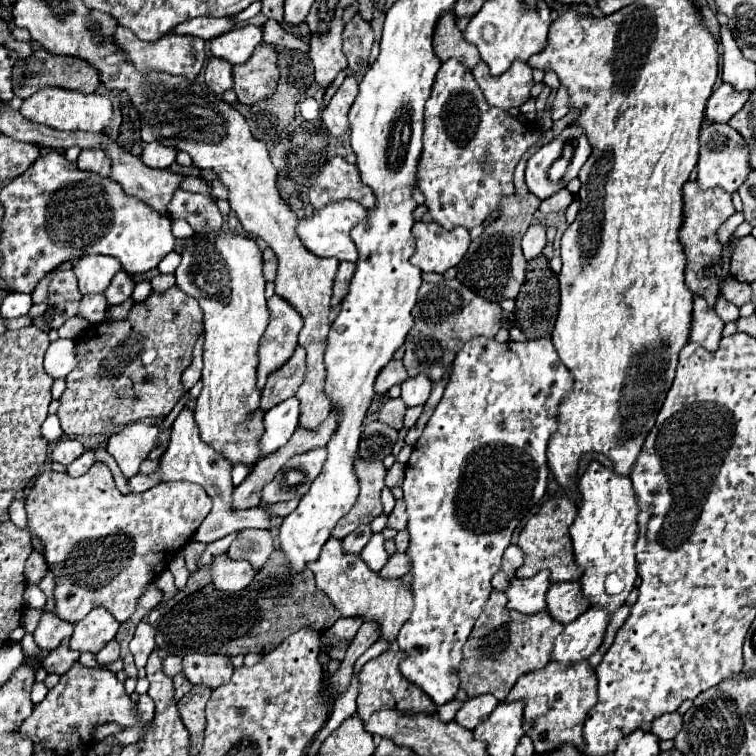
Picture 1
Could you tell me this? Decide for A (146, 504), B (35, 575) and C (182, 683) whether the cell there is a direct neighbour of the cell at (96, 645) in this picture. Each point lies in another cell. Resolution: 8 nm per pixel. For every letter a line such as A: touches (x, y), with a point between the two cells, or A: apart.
A: touches (105, 609)
B: apart
C: apart

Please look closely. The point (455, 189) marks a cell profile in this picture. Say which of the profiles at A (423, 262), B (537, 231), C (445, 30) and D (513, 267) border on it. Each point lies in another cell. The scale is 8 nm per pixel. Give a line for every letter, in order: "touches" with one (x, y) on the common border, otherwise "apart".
A: touches (453, 228)
B: apart
C: touches (459, 61)
D: touches (503, 199)

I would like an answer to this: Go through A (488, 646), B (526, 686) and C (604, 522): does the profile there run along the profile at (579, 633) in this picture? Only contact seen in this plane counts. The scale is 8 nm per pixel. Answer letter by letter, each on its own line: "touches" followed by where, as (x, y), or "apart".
A: touches (554, 641)
B: touches (568, 664)
C: touches (601, 609)

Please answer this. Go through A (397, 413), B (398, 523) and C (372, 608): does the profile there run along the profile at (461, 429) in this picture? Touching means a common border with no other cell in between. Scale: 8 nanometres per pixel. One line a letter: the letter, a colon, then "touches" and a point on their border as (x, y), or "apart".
A: apart
B: touches (406, 513)
C: touches (407, 616)

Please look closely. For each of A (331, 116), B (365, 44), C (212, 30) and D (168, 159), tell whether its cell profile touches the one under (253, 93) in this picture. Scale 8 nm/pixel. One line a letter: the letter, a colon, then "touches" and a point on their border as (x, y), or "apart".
A: apart
B: apart
C: apart
D: apart

